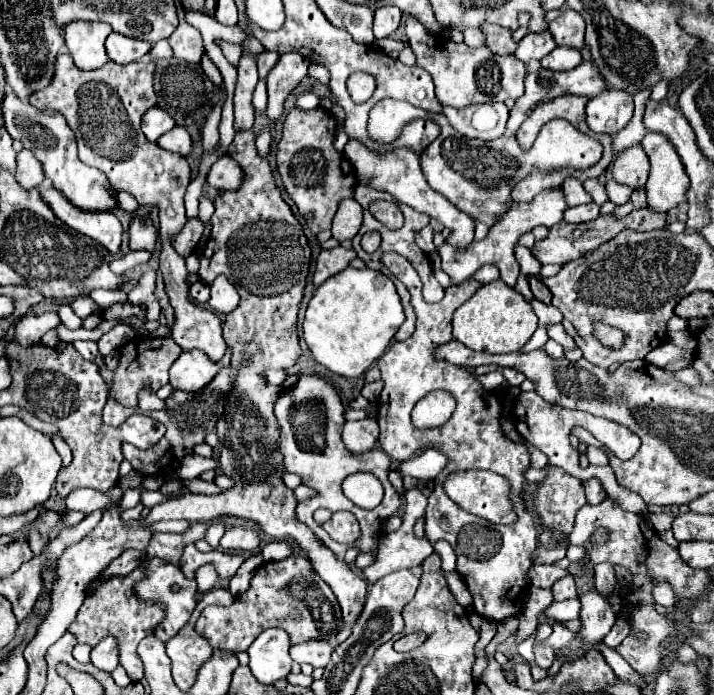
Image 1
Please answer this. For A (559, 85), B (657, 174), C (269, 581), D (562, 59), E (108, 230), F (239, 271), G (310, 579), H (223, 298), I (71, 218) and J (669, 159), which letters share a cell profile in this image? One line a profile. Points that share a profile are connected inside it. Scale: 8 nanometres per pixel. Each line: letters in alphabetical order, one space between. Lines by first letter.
A
B J
C G
D
E I
F
H

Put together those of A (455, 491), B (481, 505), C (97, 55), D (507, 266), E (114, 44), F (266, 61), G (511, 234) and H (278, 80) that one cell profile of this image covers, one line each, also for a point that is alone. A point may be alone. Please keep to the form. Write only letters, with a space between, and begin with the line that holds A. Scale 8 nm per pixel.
A B
C
D G
E
F
H

